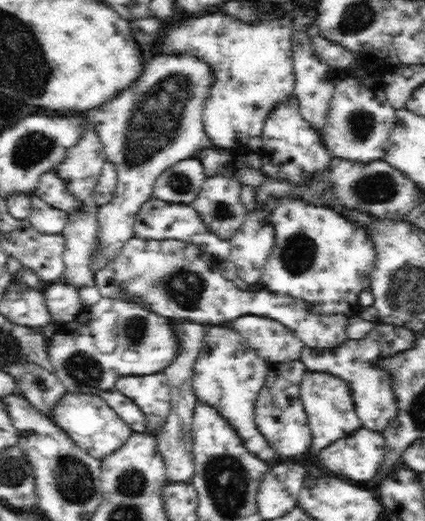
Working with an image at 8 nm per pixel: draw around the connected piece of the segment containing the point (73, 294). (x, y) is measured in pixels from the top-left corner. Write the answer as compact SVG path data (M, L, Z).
M63 282L49 283L42 291L48 310L57 324L72 323L88 305L80 298L78 288Z

